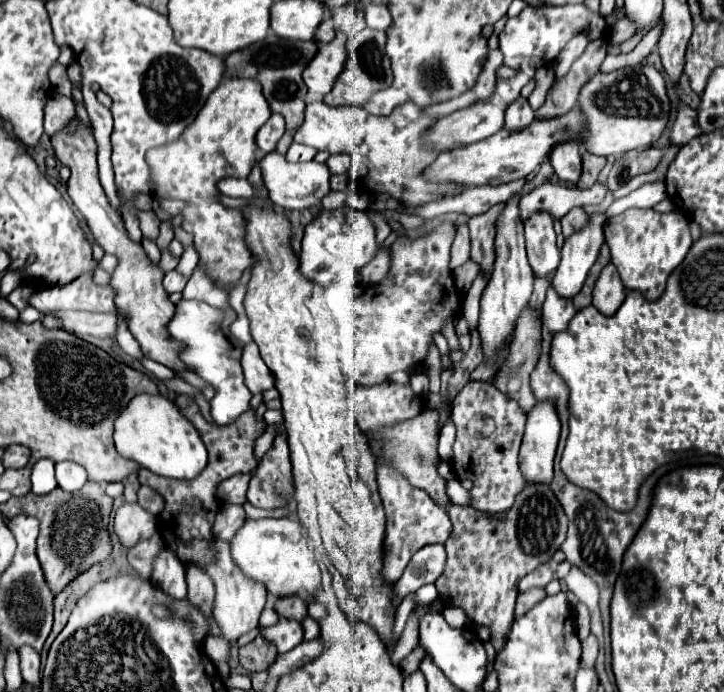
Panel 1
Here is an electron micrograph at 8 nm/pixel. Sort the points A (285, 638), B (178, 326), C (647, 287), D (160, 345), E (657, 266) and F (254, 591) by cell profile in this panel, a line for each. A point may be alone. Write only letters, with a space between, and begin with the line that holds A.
A
B
C E
D
F

